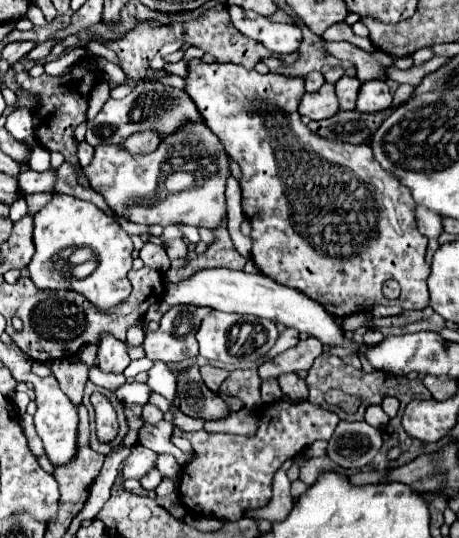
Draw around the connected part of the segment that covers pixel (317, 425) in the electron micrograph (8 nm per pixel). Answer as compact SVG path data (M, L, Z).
M279 400L259 410L257 416L259 430L253 436L175 430L177 436L191 440L197 452L197 458L183 468L179 482L179 500L191 514L233 522L247 510L265 506L271 500L273 476L283 462L311 446L315 440L329 440L339 424L339 416L335 412L315 406L309 400Z

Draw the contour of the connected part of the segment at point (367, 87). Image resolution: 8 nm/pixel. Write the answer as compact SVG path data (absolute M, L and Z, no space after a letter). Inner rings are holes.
M365 82L361 86L359 92L359 100L357 100L357 110L359 112L383 112L387 108L391 108L393 104L393 96L387 88L385 82Z

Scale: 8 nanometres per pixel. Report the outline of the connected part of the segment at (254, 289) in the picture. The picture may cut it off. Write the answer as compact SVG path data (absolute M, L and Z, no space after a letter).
M211 268L211 270L199 270L185 278L179 284L167 284L165 302L185 304L185 306L205 306L219 312L235 312L235 314L253 314L261 318L271 318L277 324L283 324L287 328L295 328L299 332L307 332L309 336L319 338L323 344L331 346L351 346L349 340L341 334L341 328L335 324L333 316L323 310L317 302L311 302L305 294L299 290L291 290L283 284L277 284L275 280L267 278L265 274L245 274L237 270L227 268Z

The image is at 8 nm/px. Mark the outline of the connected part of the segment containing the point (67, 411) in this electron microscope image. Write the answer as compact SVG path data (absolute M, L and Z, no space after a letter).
M33 373L33 380L29 383L35 384L35 396L37 396L35 398L35 404L37 404L35 430L37 430L39 438L43 440L43 448L45 448L45 454L49 456L49 460L55 466L63 466L63 464L71 462L71 458L75 458L77 410L75 410L75 406L71 406L71 402L67 402L67 396L59 390L59 384L53 376L39 378Z

